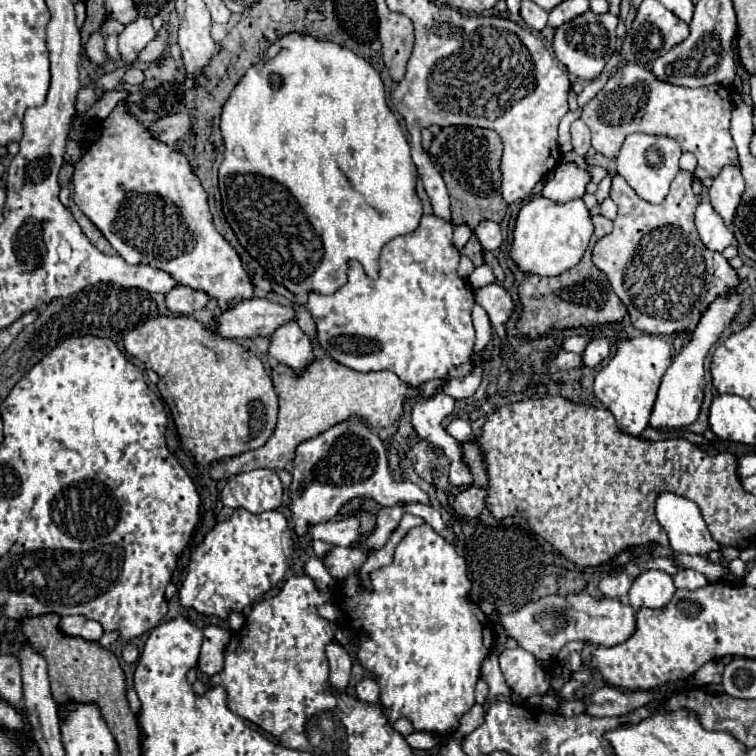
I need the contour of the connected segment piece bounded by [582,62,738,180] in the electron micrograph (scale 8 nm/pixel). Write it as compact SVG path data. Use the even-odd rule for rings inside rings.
M628 62L618 68L606 86L582 108L582 120L592 132L592 148L608 158L616 158L628 134L644 132L654 136L668 136L676 140L682 152L692 152L698 158L696 176L700 180L714 178L722 166L738 166L736 146L730 136L730 112L734 104L728 98L728 90L722 86L684 88L658 80L648 68Z

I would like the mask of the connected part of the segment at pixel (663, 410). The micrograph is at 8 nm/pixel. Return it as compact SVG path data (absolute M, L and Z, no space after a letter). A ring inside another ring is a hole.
M746 280L740 282L738 290L734 290L734 294L726 296L726 298L718 298L718 302L710 304L710 308L702 314L692 340L688 342L688 346L684 346L684 350L680 350L680 354L672 360L670 368L666 370L662 384L660 384L660 392L650 416L650 428L660 430L660 428L682 428L682 426L690 426L694 424L694 420L698 418L700 412L700 404L704 398L704 358L708 354L708 350L714 346L714 342L718 340L718 336L724 332L724 328L732 322L734 314L740 308L740 292L748 286Z

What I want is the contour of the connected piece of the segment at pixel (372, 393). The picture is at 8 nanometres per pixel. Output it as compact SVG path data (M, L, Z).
M322 358L322 360L316 360L312 362L298 378L292 374L290 368L282 366L282 364L276 364L272 368L272 382L274 382L274 388L276 388L276 394L280 398L280 414L278 414L278 426L272 434L272 438L258 450L252 450L252 452L244 452L240 456L234 456L234 458L228 458L228 460L220 460L216 464L212 464L210 468L210 476L212 480L220 482L222 478L228 480L236 474L242 474L242 472L248 472L248 470L254 470L254 468L272 468L274 472L278 470L284 470L292 460L294 460L294 448L298 446L298 442L304 442L306 438L312 438L314 434L320 434L322 430L328 430L330 426L338 424L338 422L344 422L346 418L350 418L350 414L358 414L364 422L370 422L370 426L378 428L378 426L390 426L398 420L398 416L402 414L402 402L404 398L414 398L414 396L422 396L422 398L430 398L434 394L438 394L442 390L442 384L444 382L428 382L426 386L420 386L418 390L410 390L404 382L398 380L396 374L390 374L388 370L386 372L356 372L356 370L350 370L330 358Z

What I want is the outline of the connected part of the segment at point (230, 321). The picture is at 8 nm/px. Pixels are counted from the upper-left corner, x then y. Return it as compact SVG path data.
M252 298L230 310L224 310L216 318L218 326L212 328L212 332L218 332L218 336L224 338L270 338L278 326L294 320L296 312L292 306L284 306L268 298Z

